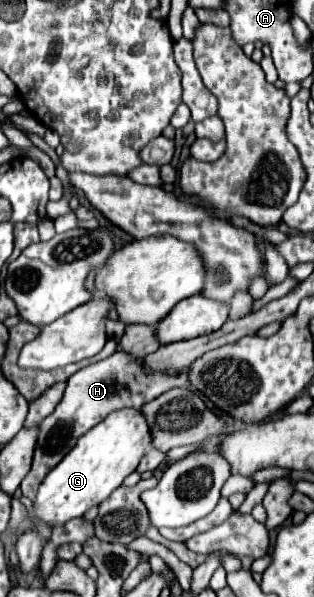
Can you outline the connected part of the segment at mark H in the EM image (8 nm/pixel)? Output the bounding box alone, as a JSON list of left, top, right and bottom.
[20,350,192,500]

